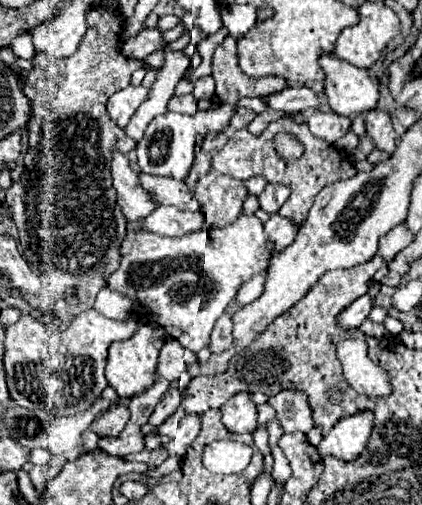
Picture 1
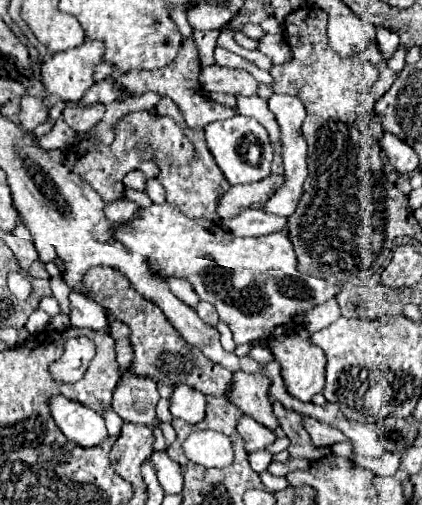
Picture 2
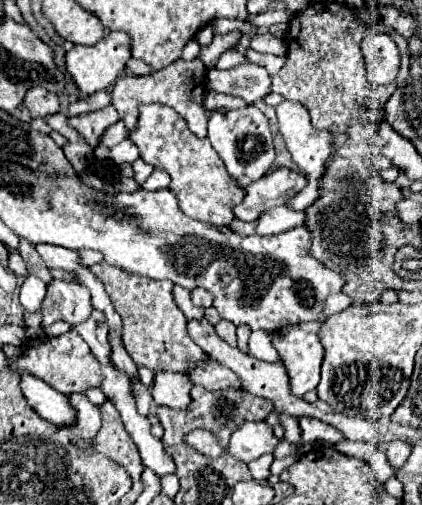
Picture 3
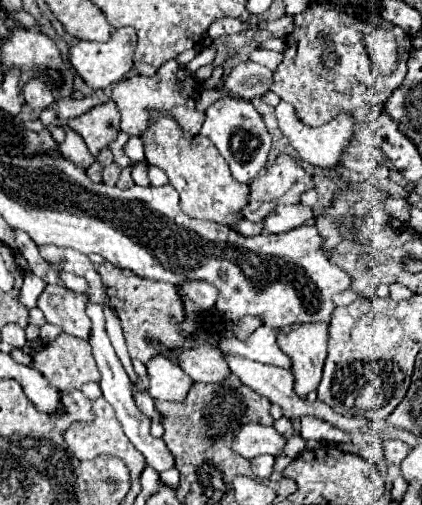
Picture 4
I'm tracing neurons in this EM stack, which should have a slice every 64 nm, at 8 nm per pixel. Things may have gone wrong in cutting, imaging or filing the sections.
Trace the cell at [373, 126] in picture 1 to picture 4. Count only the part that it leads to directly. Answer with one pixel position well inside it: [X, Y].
[37, 96]

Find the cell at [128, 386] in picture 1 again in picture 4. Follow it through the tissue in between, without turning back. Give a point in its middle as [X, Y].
[306, 345]

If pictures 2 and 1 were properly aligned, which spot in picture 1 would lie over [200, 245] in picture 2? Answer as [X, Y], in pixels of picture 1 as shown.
[212, 254]

